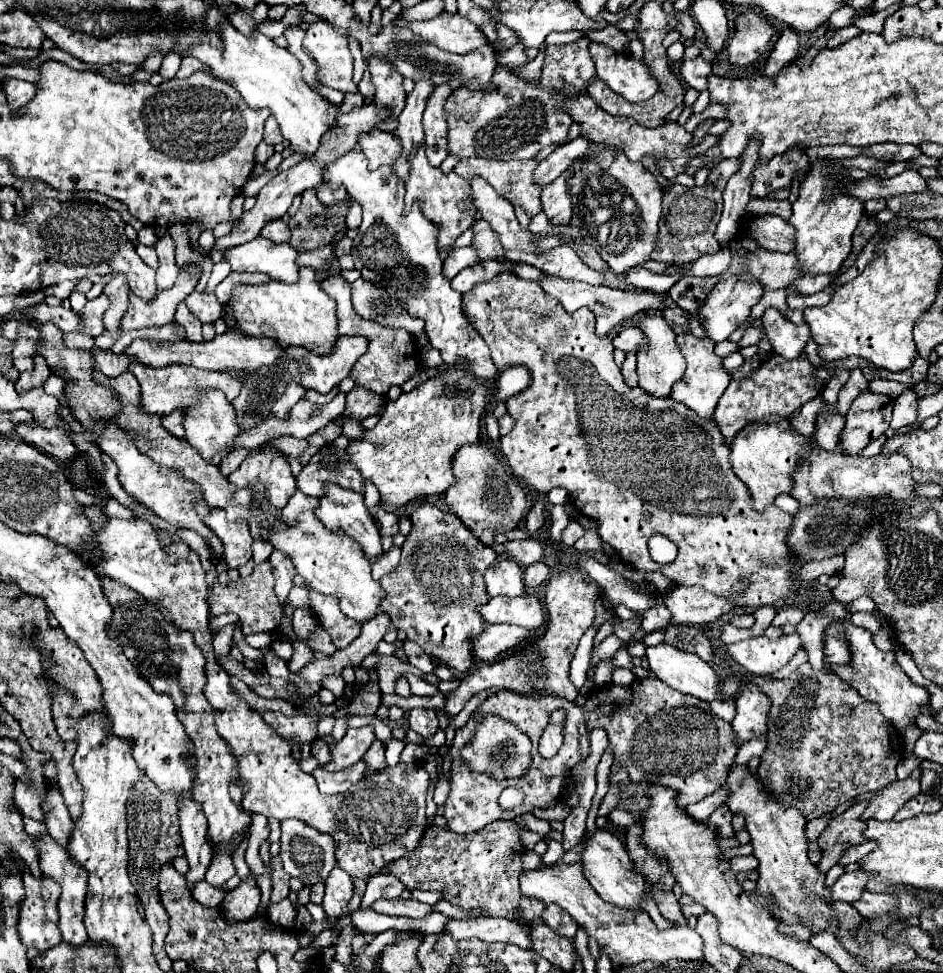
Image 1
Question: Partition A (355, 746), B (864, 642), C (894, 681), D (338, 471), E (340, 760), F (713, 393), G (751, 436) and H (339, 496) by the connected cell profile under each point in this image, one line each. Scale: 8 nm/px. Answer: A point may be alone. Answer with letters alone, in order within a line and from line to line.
A E
B C
D
F
G
H

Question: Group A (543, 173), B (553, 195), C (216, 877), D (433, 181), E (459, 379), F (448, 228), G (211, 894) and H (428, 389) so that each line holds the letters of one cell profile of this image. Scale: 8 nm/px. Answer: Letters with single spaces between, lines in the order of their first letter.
A
B
C
D F
E H
G

